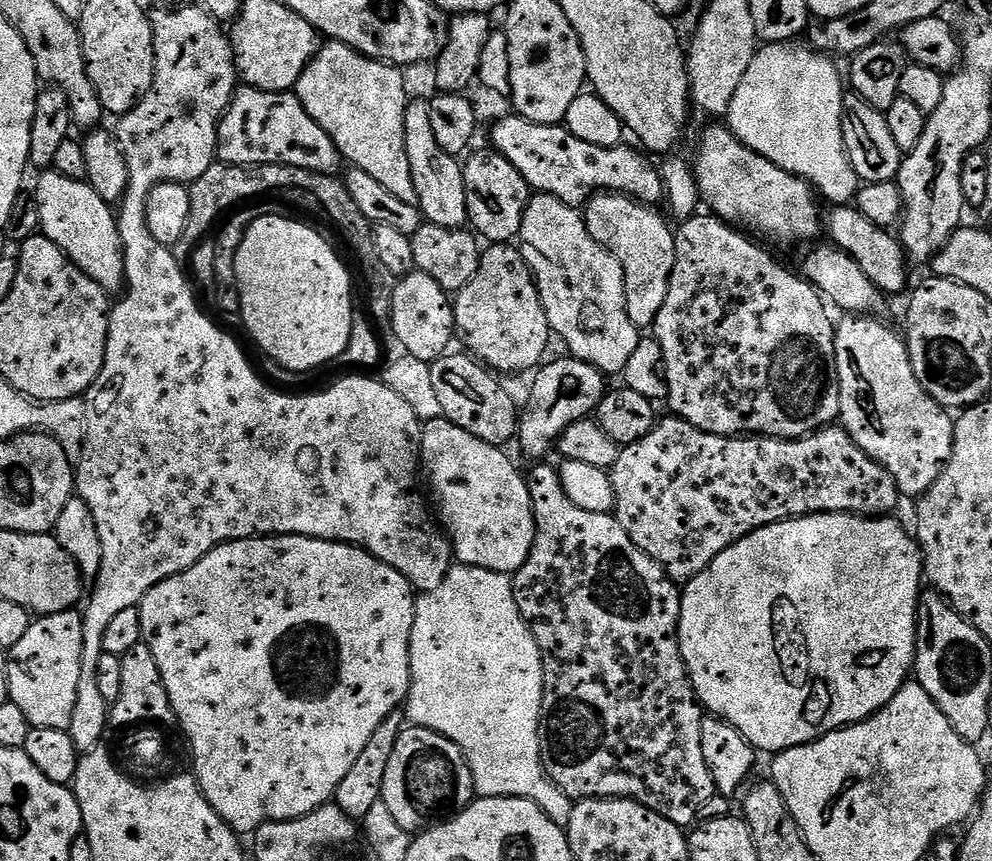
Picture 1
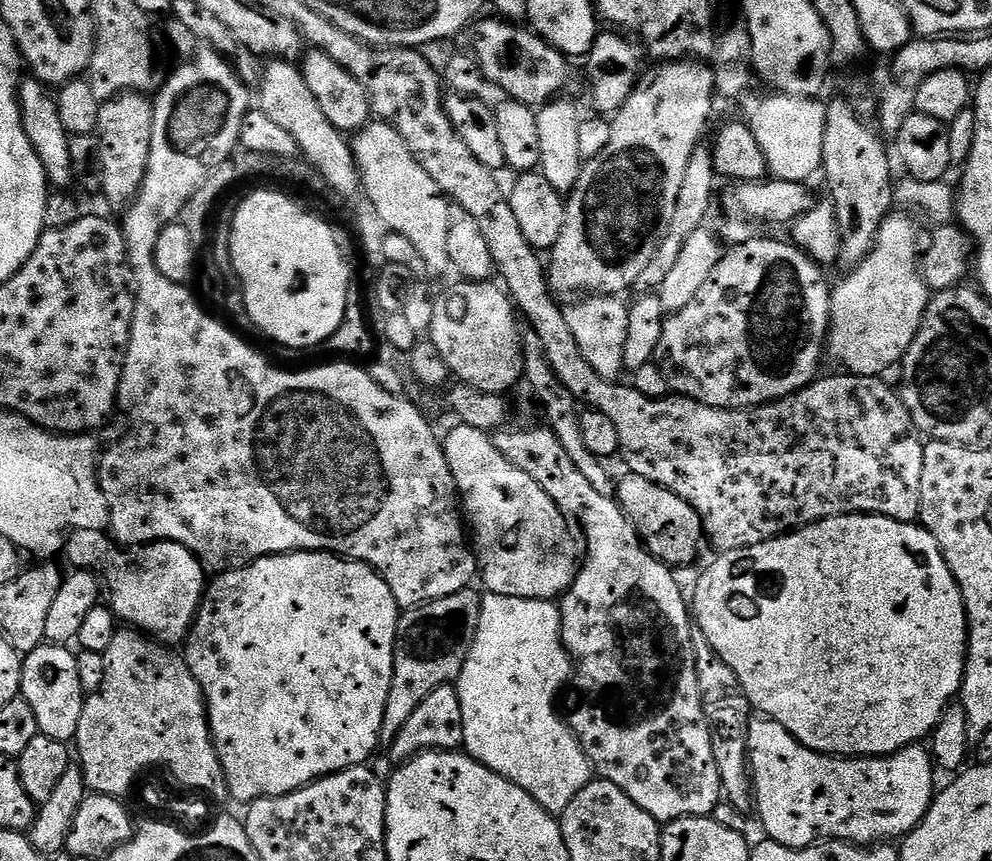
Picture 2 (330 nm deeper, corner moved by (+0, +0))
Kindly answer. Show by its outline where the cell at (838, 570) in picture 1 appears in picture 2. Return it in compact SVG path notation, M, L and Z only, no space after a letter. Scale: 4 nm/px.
M835 516L834 518L820 520L817 524L808 524L805 528L797 528L796 531L788 532L785 536L775 536L774 539L762 542L758 546L719 553L715 558L717 560L701 574L700 581L696 584L696 593L693 596L691 593L690 596L690 608L694 613L695 627L708 639L708 645L720 655L722 662L726 662L726 666L730 666L730 670L734 670L734 674L740 683L740 691L747 698L753 709L761 717L770 718L774 722L778 722L778 726L785 728L802 746L806 746L815 752L821 752L823 756L835 756L837 758L889 756L898 750L909 748L911 744L927 741L949 704L959 697L960 687L964 681L964 667L968 661L968 615L962 602L962 590L958 586L954 574L950 574L950 566L946 566L946 558L942 554L938 542L919 523L903 524L885 516Z

